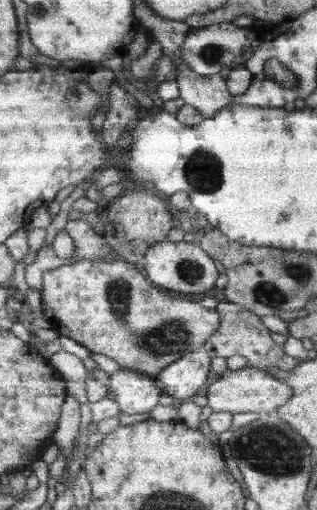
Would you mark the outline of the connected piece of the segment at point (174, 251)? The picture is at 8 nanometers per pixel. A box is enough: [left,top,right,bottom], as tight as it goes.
[144,237,218,294]

